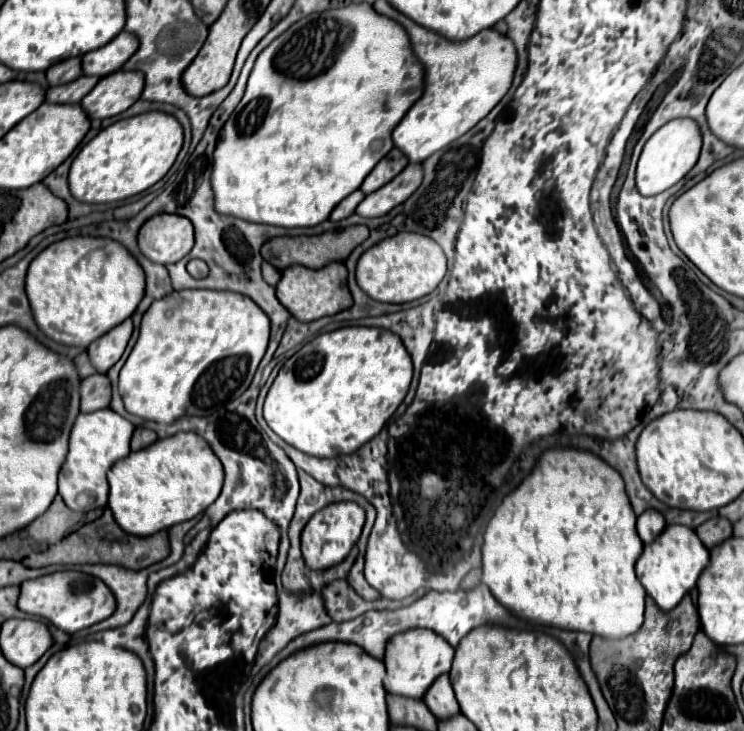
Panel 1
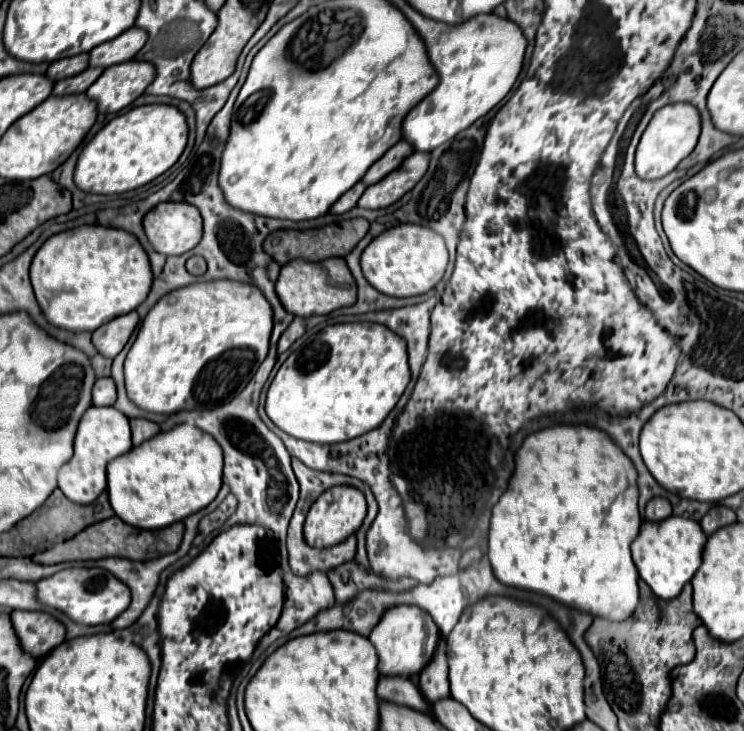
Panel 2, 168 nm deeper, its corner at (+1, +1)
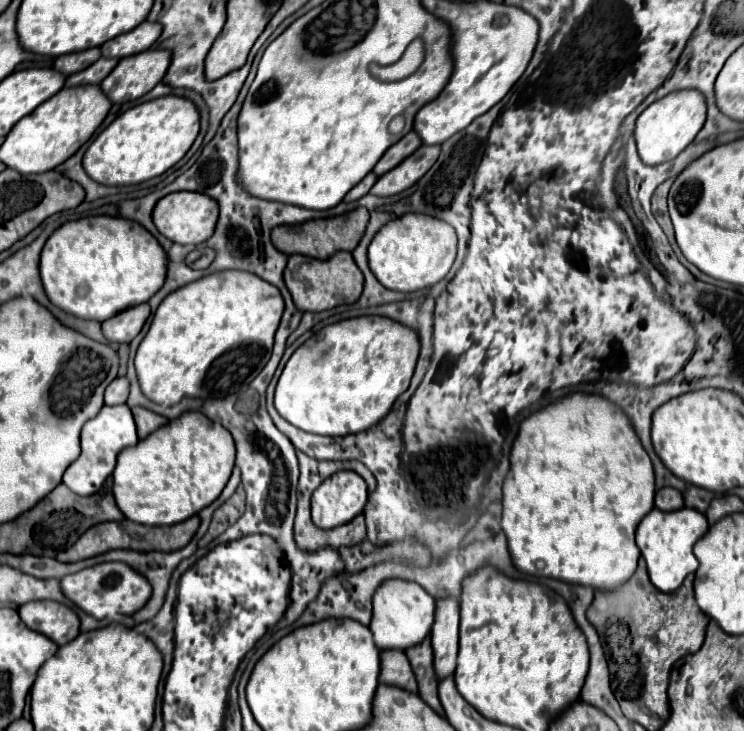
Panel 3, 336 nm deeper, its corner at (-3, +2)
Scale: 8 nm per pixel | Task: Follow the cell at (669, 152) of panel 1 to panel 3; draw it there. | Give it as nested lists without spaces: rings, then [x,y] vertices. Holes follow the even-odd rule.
[[[676,90],[666,94],[664,98],[652,102],[636,120],[634,140],[638,146],[638,154],[644,164],[662,164],[674,160],[700,132],[706,120],[706,104],[704,94],[696,90]]]

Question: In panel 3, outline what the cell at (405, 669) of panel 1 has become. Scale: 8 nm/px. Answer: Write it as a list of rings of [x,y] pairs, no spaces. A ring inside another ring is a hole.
[[[386,580],[382,588],[372,596],[372,624],[368,626],[374,634],[374,642],[380,650],[406,650],[410,646],[420,644],[434,624],[436,600],[420,588],[420,584],[412,584],[408,580]]]

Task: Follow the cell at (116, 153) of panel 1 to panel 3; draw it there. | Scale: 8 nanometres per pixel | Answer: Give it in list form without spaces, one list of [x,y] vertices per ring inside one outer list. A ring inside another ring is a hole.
[[[162,96],[132,106],[106,126],[84,154],[86,174],[106,186],[138,184],[172,168],[194,144],[200,132],[200,112],[192,100]]]

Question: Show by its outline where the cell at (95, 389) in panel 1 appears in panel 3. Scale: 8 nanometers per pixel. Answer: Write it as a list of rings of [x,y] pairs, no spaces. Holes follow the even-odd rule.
[[[116,378],[116,380],[106,388],[104,402],[106,402],[108,406],[124,404],[124,402],[128,400],[128,392],[130,392],[130,382],[128,382],[128,378]]]

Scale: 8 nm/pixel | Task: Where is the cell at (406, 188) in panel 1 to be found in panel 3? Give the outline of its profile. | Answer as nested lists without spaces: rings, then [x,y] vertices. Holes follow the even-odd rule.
[[[422,144],[412,156],[408,156],[408,160],[404,160],[402,164],[398,164],[384,176],[380,176],[370,192],[376,196],[392,196],[392,194],[398,194],[398,192],[410,188],[432,168],[438,154],[440,154],[438,144],[434,144],[434,146]]]

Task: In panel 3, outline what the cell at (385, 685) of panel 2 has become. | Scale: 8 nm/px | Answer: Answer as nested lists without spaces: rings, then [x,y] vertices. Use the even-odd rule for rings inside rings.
[[[382,652],[380,660],[382,660],[380,682],[416,692],[416,678],[404,652]]]

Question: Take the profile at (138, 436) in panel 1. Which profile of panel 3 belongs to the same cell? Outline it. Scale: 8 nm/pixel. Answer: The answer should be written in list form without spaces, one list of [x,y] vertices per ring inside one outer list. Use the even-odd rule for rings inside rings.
[[[134,406],[132,414],[134,414],[134,420],[136,420],[136,428],[138,428],[138,438],[140,440],[168,422],[164,416],[156,414],[156,412],[148,410],[148,408],[142,408],[142,406]]]

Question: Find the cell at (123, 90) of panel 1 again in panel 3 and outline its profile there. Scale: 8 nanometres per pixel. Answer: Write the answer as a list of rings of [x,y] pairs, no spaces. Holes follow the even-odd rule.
[[[144,50],[122,58],[100,86],[112,102],[138,100],[164,78],[170,60],[172,54],[168,50]]]

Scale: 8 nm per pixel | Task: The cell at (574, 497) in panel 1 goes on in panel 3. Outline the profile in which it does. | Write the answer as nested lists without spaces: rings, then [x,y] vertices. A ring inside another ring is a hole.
[[[572,392],[548,406],[540,408],[538,412],[530,414],[526,420],[520,422],[520,430],[518,430],[518,436],[516,436],[516,440],[512,444],[512,452],[510,452],[510,472],[504,480],[502,530],[508,538],[508,548],[510,548],[516,568],[522,570],[524,574],[560,578],[560,580],[574,582],[574,584],[586,584],[594,590],[614,590],[614,588],[622,586],[634,574],[636,562],[640,558],[640,550],[634,542],[634,532],[636,532],[636,526],[640,524],[640,520],[654,508],[654,488],[656,488],[654,486],[654,468],[652,468],[650,456],[644,452],[644,446],[640,444],[640,438],[636,436],[636,430],[632,428],[632,422],[628,420],[628,416],[624,416],[624,412],[620,412],[620,408],[616,408],[608,398],[596,396],[596,394]]]

